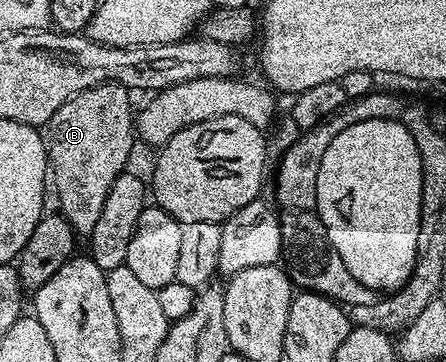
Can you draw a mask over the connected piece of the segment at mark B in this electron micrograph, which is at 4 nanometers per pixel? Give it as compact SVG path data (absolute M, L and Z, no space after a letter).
M110 83L96 85L93 89L84 89L76 93L47 123L47 152L49 169L51 170L51 185L57 188L57 205L60 216L67 219L74 234L88 235L95 231L95 223L99 223L99 214L103 211L103 203L107 201L111 183L121 173L126 172L129 156L133 153L135 142L135 108L129 102L130 90L122 85Z

